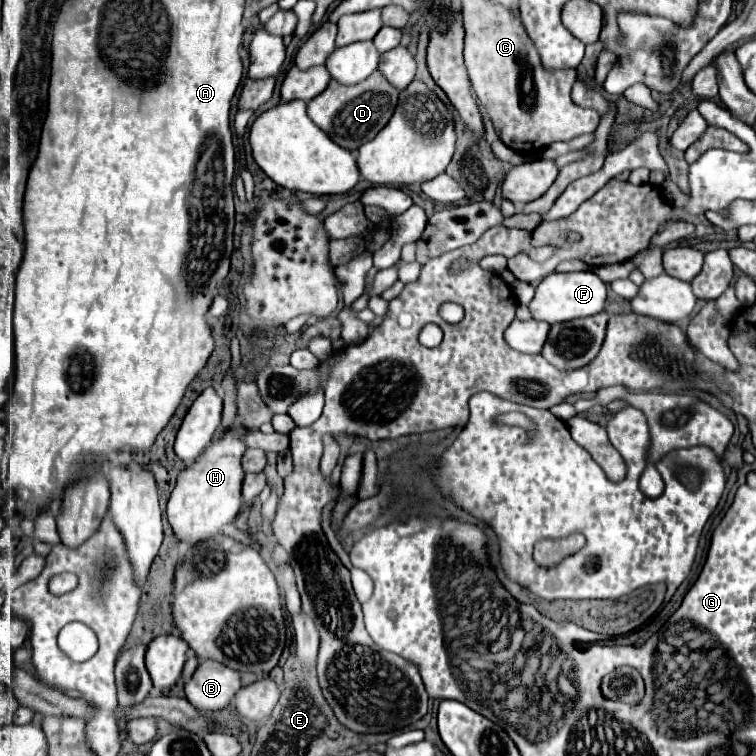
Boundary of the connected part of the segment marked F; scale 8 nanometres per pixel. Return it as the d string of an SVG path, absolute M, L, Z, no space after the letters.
M593 271L551 273L537 285L535 297L529 303L529 311L535 319L547 321L547 323L563 323L563 321L601 313L605 307L605 301L607 301L607 287Z

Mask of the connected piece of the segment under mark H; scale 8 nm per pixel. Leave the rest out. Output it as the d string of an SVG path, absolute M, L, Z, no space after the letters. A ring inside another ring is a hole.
M231 429L217 443L211 443L205 453L177 477L177 485L167 503L167 519L179 541L187 545L203 543L211 537L223 533L223 527L231 525L241 511L241 479L245 477L241 469L241 457L245 445L241 435L247 431Z

